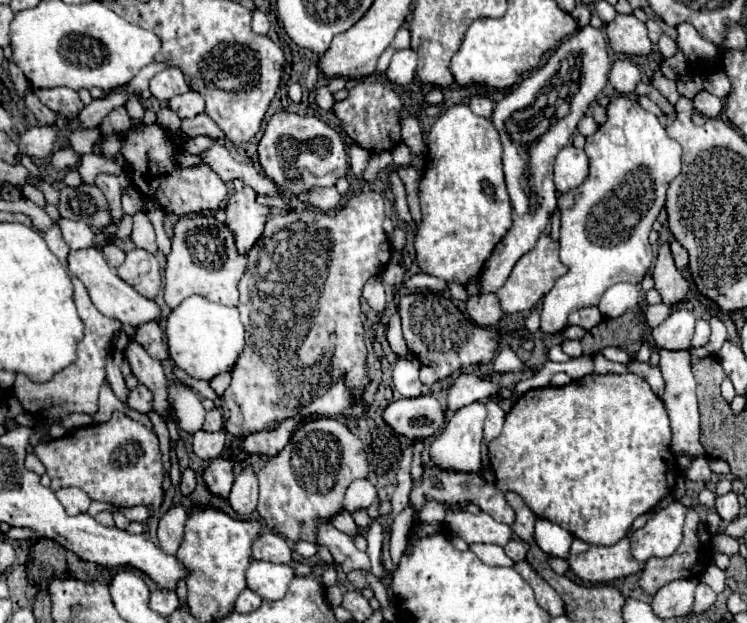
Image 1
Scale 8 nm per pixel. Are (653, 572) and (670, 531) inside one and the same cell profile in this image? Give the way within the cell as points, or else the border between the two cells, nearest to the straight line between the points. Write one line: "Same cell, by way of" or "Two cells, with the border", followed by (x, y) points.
Two cells, with the border (643, 565), (650, 558), (669, 558), (676, 551), (676, 548), (678, 548), (683, 538), (682, 528), (689, 507)

